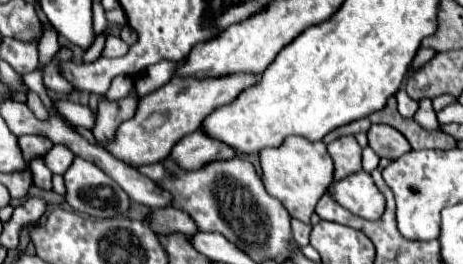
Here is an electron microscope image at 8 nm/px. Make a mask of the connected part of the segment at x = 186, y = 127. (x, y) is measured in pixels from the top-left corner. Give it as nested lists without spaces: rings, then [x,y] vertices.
[[[227,75],[227,77],[221,77],[221,79],[201,79],[201,81],[173,77],[163,87],[159,87],[153,93],[141,97],[139,103],[137,103],[135,115],[131,119],[123,121],[119,125],[119,129],[115,131],[115,137],[111,141],[105,141],[105,145],[99,143],[93,137],[93,133],[87,131],[87,129],[75,127],[75,130],[81,137],[95,143],[97,147],[107,149],[113,157],[121,159],[129,167],[151,165],[151,163],[163,161],[179,139],[197,131],[201,121],[207,115],[211,115],[217,107],[233,103],[233,99],[253,83],[255,83],[255,75]]]

